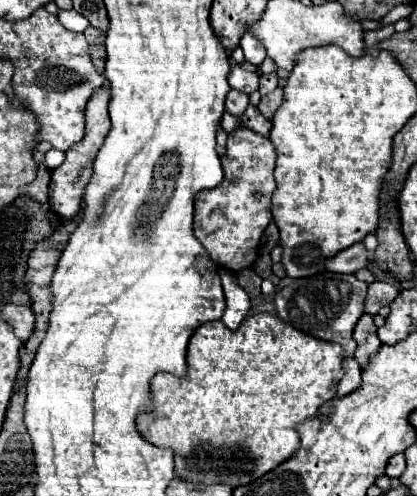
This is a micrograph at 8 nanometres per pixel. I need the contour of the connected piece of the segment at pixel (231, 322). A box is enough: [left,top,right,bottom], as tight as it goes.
[218,269,250,329]

